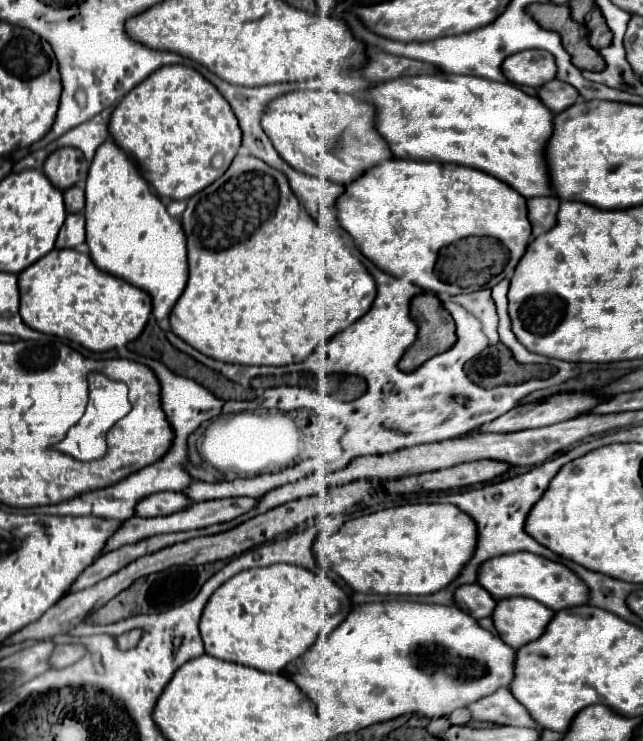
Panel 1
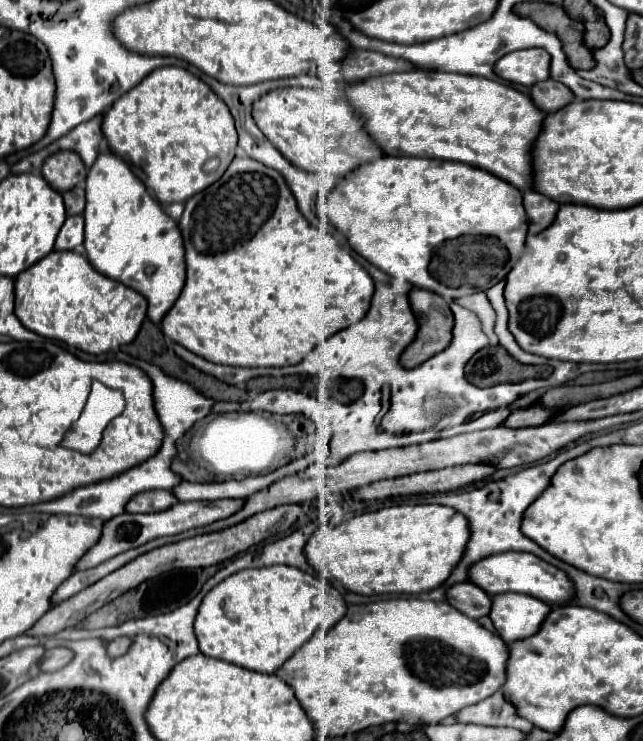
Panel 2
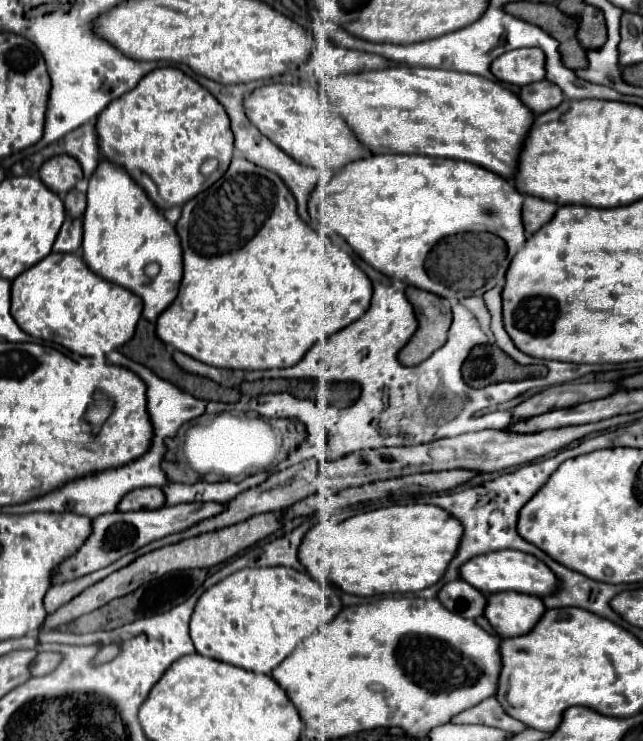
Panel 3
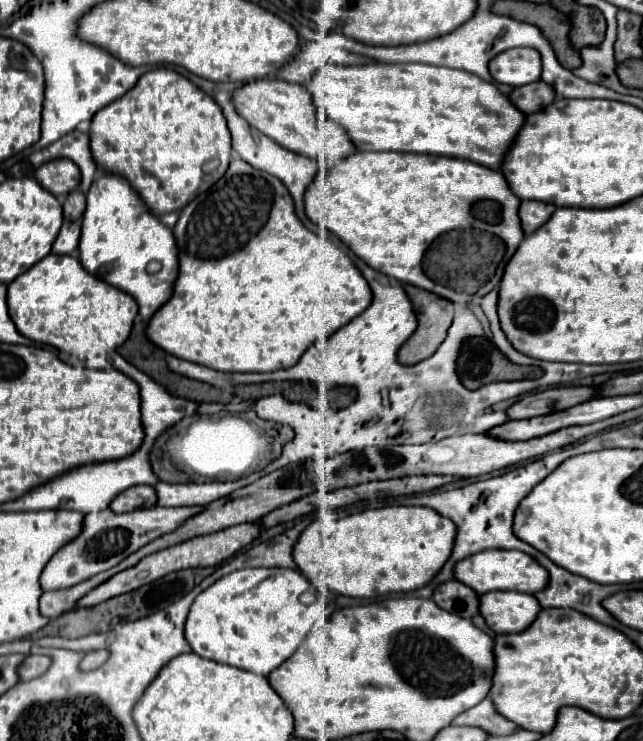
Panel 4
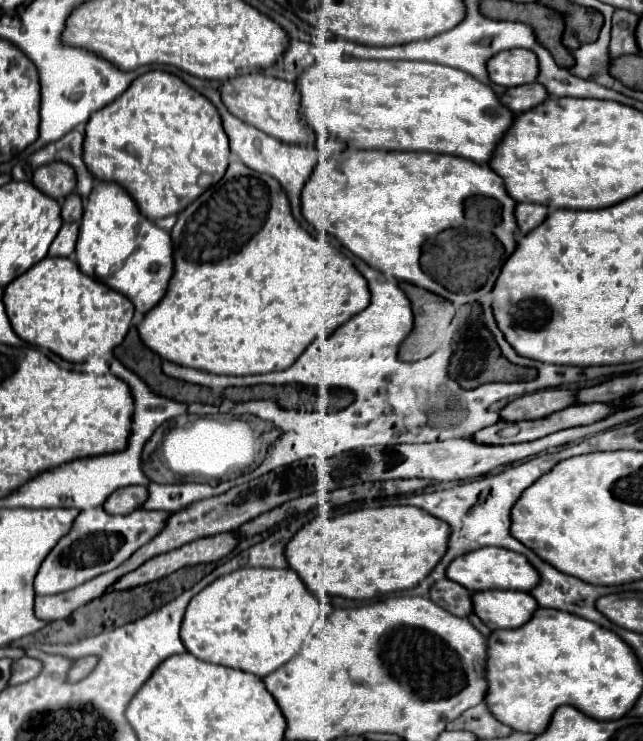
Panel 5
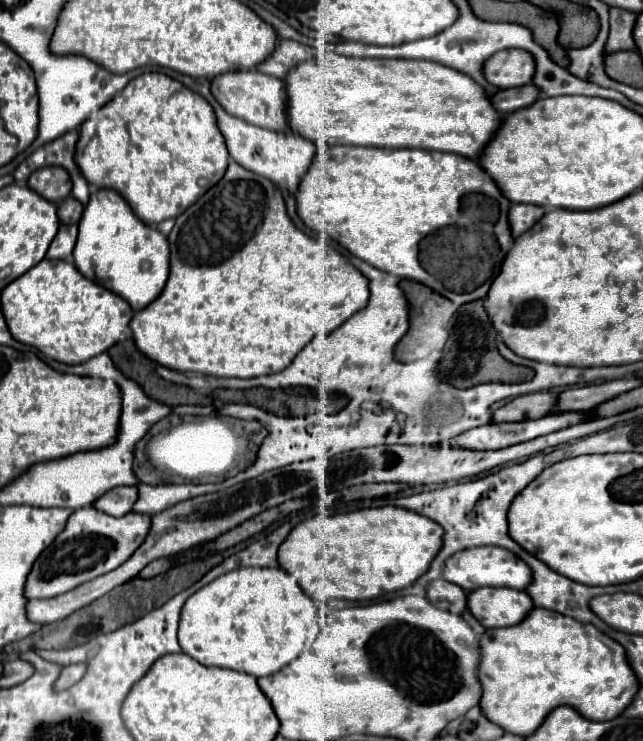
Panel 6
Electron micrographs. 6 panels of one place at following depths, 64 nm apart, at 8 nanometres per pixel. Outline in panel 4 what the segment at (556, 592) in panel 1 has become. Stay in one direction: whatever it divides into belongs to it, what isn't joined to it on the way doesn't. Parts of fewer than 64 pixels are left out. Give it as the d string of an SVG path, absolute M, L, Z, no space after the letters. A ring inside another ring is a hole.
M484 550L474 556L468 556L460 560L454 568L456 580L462 584L468 584L474 588L480 596L492 590L516 590L526 594L536 594L548 586L548 572L544 566L540 566L532 556L520 552L520 550Z

